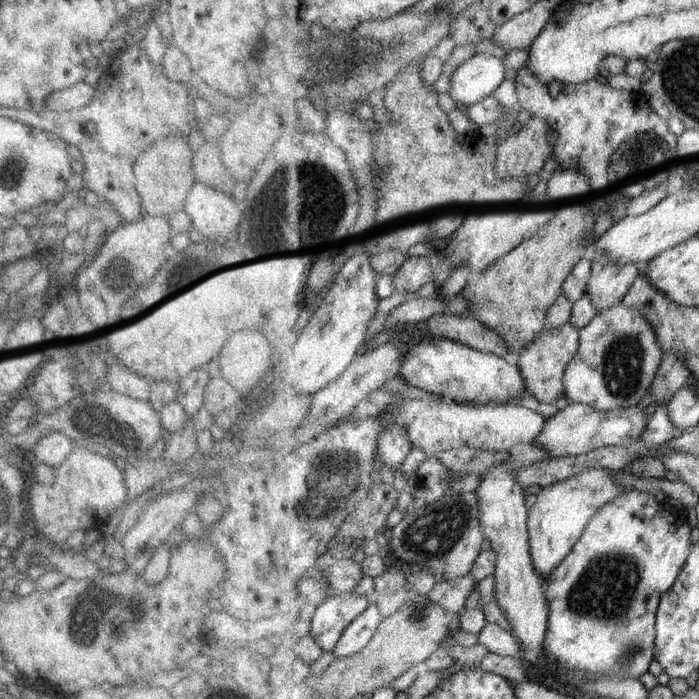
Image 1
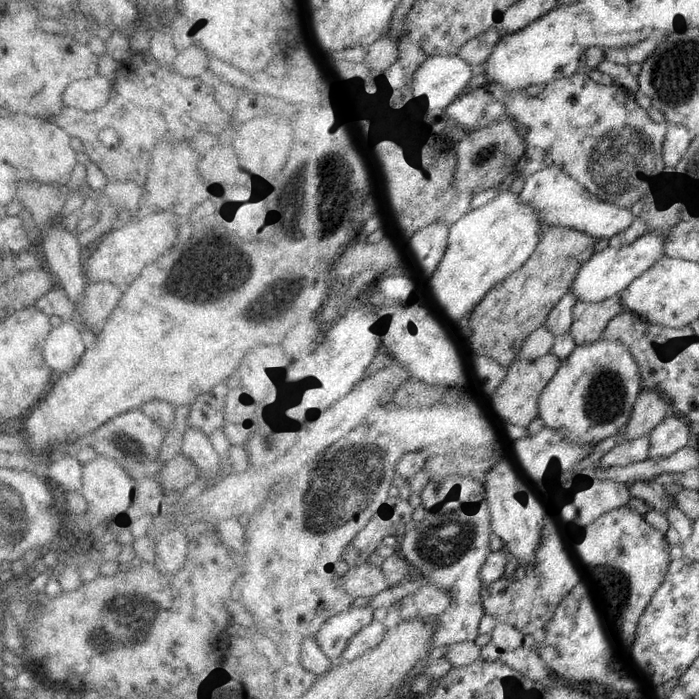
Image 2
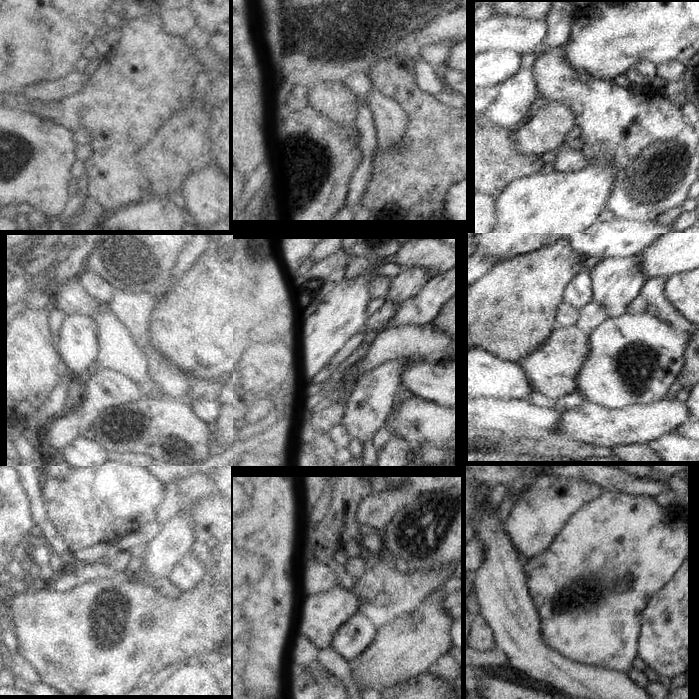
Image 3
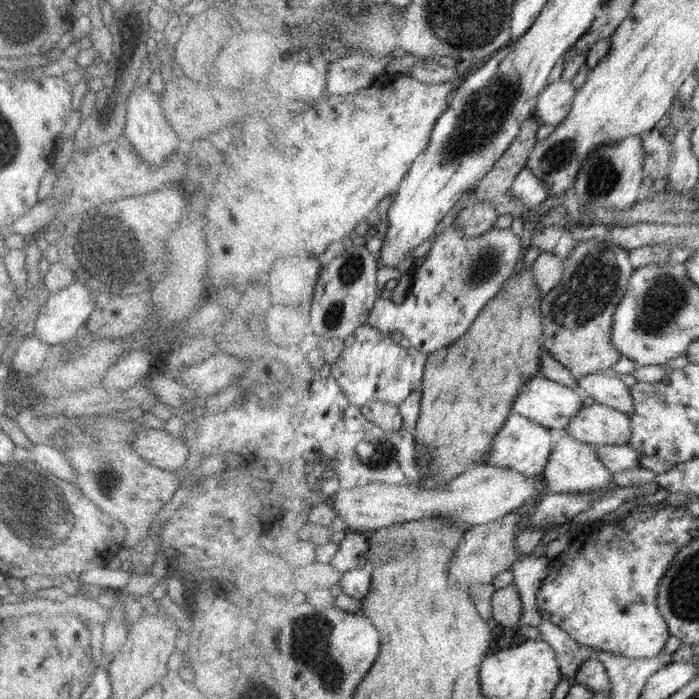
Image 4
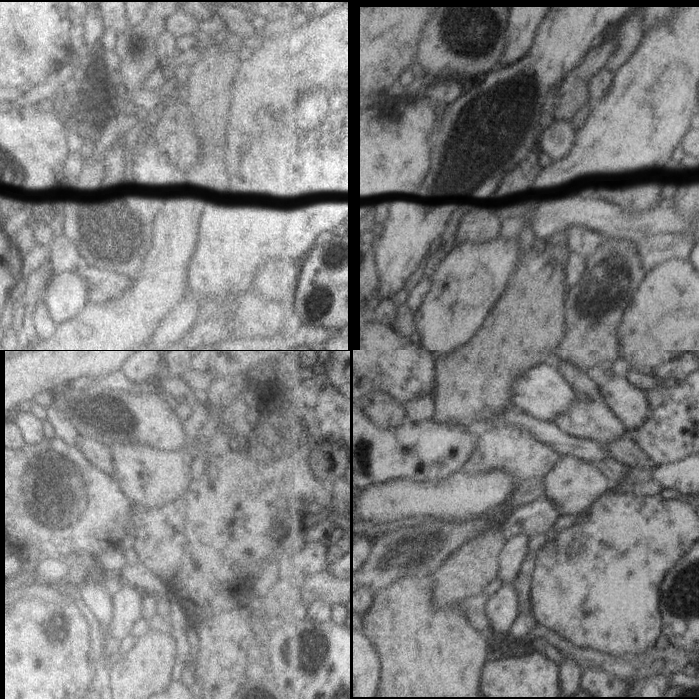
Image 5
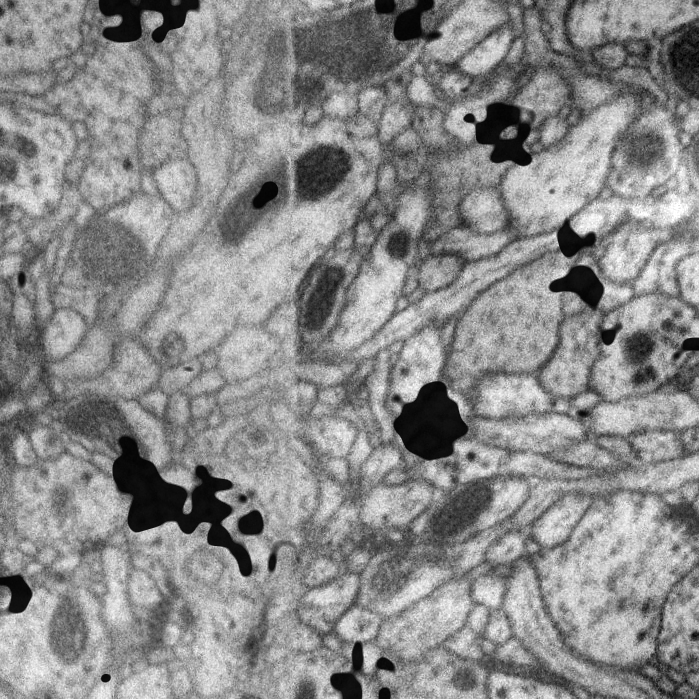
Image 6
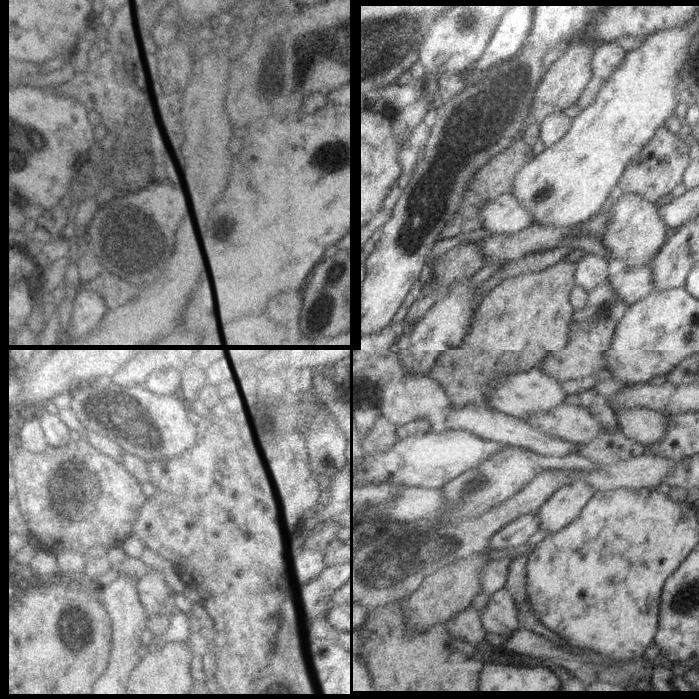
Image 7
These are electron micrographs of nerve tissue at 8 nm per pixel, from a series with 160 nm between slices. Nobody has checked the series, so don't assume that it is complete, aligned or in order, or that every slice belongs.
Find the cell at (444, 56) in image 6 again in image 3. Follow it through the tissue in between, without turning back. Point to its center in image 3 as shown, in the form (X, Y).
(514, 33)

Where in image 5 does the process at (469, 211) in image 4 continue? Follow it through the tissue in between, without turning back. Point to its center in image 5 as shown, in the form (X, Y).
(479, 225)

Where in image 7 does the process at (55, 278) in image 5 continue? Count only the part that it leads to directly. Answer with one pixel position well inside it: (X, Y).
(88, 308)

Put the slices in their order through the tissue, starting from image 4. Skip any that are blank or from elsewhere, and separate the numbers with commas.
4, 5, 7, 6, 3, 1, 2

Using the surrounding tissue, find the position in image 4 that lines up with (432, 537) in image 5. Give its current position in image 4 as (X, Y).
(427, 543)

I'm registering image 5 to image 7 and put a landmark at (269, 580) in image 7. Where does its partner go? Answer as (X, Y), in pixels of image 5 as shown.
(248, 584)

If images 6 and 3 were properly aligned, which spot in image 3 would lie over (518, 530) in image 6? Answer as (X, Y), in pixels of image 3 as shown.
(494, 524)

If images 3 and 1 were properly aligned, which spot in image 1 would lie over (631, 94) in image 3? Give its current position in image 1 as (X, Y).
(608, 89)

